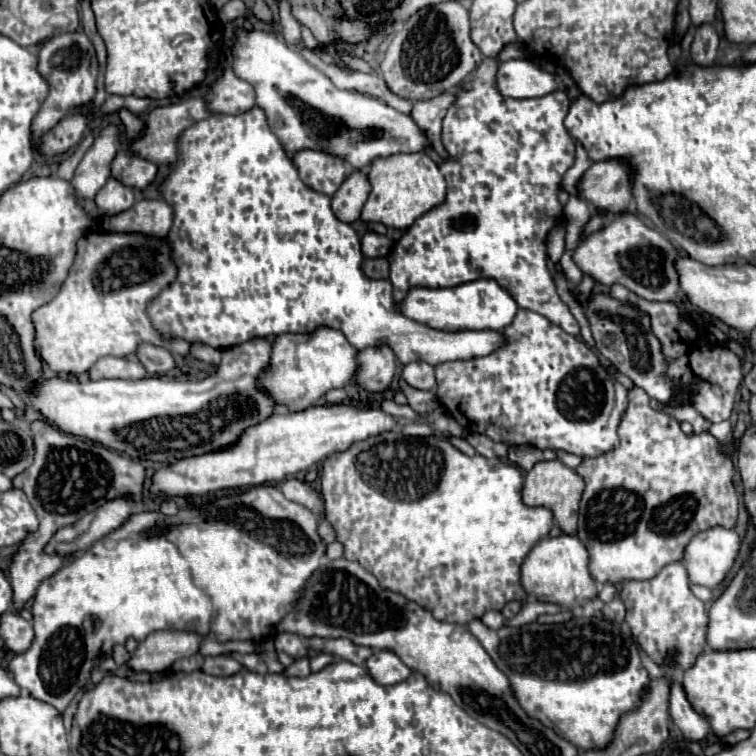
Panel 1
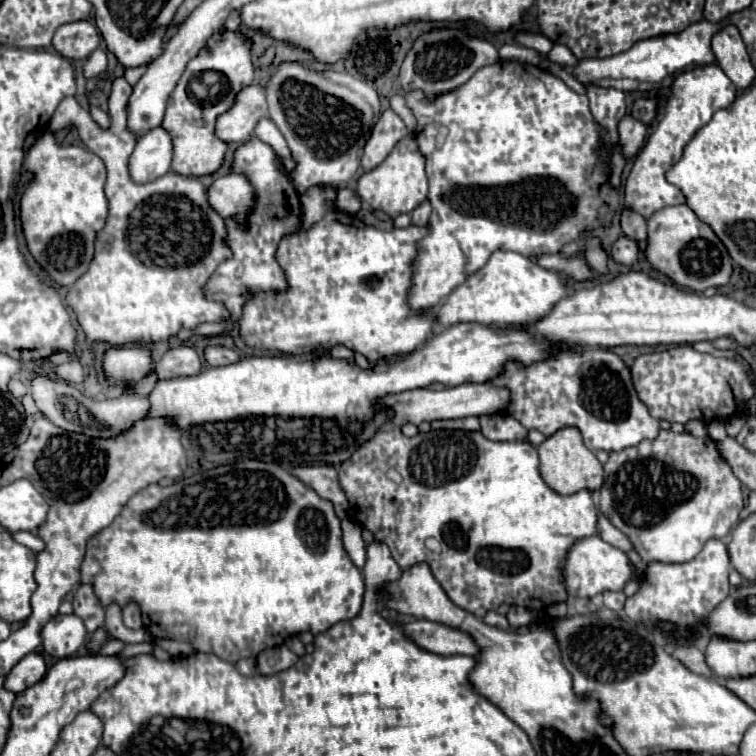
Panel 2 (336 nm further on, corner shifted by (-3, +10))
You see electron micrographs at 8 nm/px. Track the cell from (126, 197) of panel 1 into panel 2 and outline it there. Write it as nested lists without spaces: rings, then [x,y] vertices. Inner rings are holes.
[[[153,128],[139,138],[131,158],[129,176],[135,184],[147,184],[171,170],[171,136],[163,128]]]

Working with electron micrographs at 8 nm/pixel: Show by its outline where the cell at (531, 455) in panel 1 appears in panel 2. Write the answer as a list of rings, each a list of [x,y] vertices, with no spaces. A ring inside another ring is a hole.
[[[491,414],[491,416],[481,416],[481,432],[489,440],[495,442],[505,442],[505,440],[525,440],[527,430],[511,416],[507,414]]]

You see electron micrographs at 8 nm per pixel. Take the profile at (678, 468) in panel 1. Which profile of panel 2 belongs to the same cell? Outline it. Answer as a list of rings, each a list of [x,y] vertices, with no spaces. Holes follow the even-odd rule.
[[[661,430],[653,440],[643,440],[633,448],[611,452],[609,460],[603,464],[603,470],[605,480],[599,490],[599,508],[611,520],[611,524],[631,540],[635,552],[645,564],[677,564],[693,560],[707,540],[719,540],[729,534],[729,530],[739,522],[739,512],[745,504],[741,482],[735,478],[731,466],[723,460],[709,436],[697,438],[689,432],[675,434],[673,430]]]

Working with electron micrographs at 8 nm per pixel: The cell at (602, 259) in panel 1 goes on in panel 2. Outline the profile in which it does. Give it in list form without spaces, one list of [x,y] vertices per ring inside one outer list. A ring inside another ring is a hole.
[[[687,204],[665,206],[651,214],[647,220],[647,246],[645,260],[657,272],[663,272],[677,286],[689,288],[693,292],[703,292],[709,286],[723,286],[729,282],[733,272],[733,262],[721,244],[719,238],[711,232],[707,224],[703,224]]]

